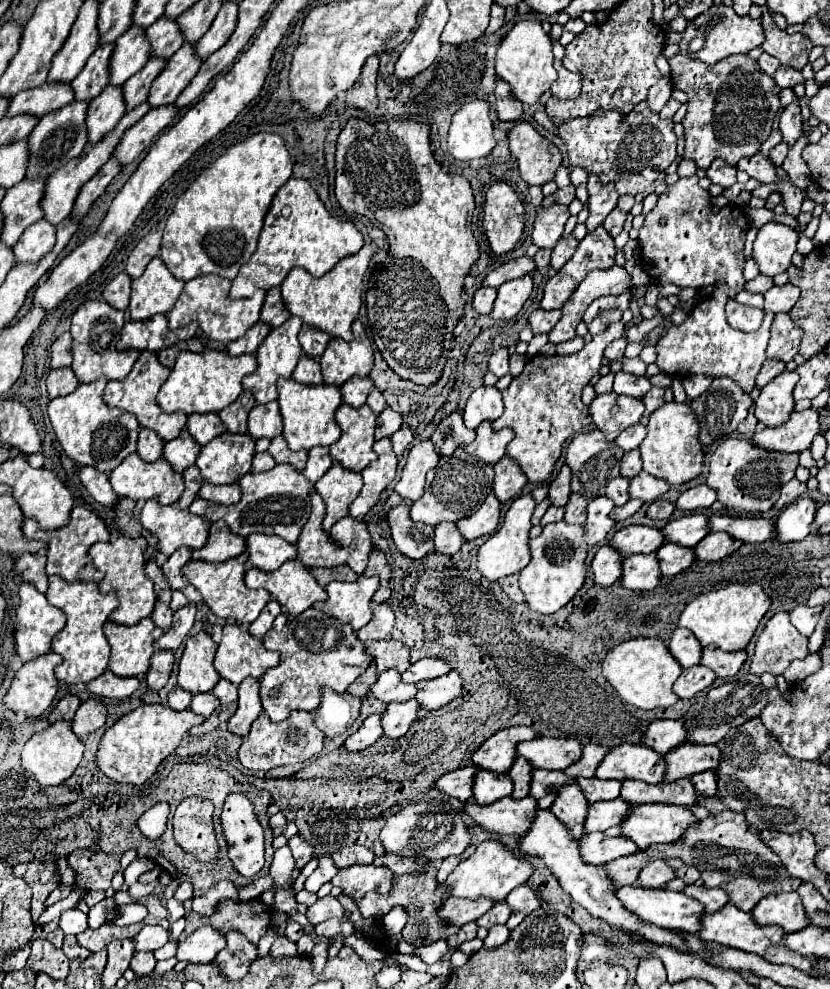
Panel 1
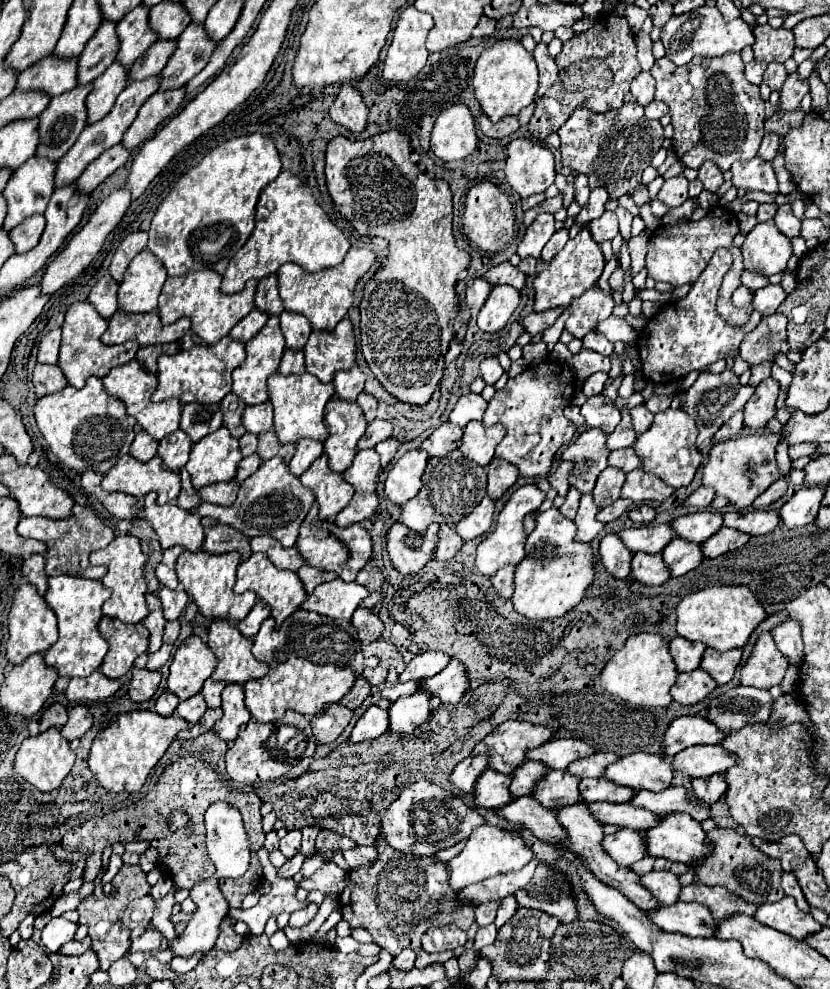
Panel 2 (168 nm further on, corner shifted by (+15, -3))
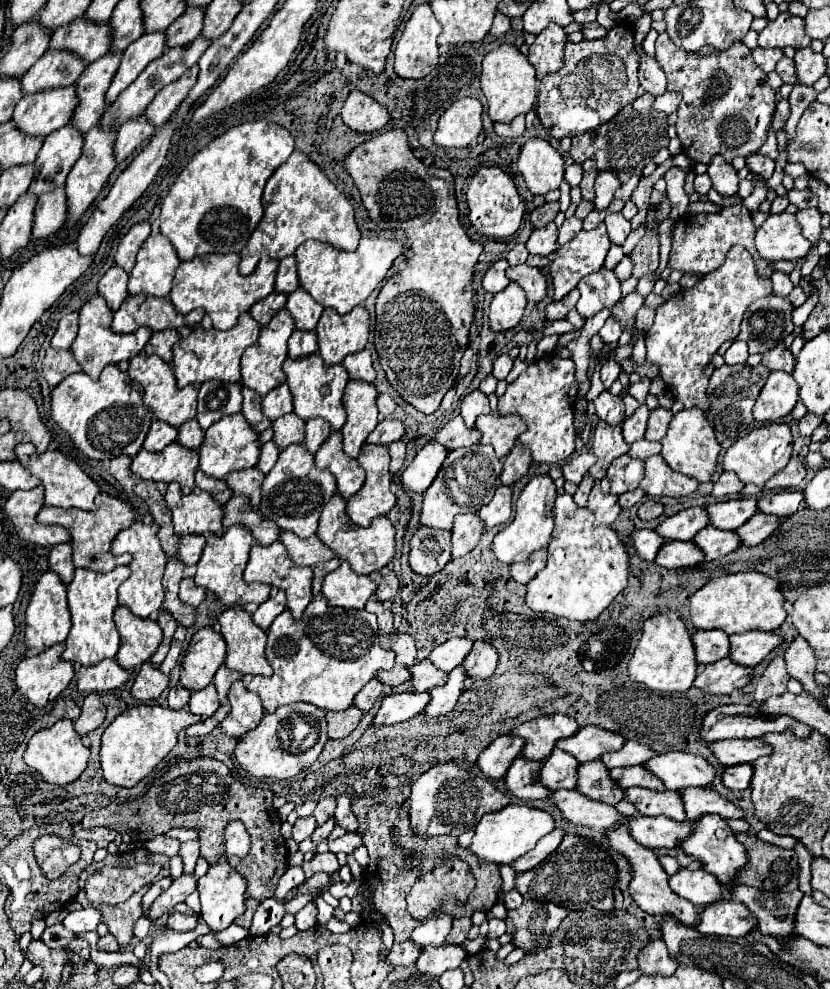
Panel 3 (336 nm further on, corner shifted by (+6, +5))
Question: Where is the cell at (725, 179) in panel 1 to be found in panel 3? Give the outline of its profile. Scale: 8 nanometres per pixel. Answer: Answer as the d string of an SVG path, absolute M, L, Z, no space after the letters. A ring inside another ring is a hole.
M721 155L713 157L713 161L709 163L709 177L713 181L713 189L723 195L723 197L731 197L737 195L739 191L739 177L737 171L733 169L733 165L729 161L725 161Z

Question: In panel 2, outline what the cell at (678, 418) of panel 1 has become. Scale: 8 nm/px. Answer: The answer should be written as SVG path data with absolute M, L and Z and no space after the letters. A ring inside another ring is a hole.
M666 409L654 415L654 423L650 429L640 433L634 441L634 451L642 461L642 469L666 481L666 485L678 489L690 485L698 465L702 463L702 455L696 449L698 429L692 417L682 409Z

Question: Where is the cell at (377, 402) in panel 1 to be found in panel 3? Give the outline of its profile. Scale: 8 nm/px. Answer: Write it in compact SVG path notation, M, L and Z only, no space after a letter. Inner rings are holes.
M383 393L383 395L377 397L377 407L379 407L379 413L381 413L383 417L389 417L389 415L395 411L397 403L391 399L391 395Z

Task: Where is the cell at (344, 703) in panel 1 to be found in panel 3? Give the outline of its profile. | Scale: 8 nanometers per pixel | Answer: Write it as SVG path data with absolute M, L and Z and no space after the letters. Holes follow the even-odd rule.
M351 705L349 709L345 711L329 711L327 713L327 727L329 727L329 737L331 739L345 739L347 735L351 735L351 731L359 725L363 713Z

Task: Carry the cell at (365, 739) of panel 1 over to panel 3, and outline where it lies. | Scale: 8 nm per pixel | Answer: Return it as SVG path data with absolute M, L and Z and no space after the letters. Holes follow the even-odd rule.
M391 693L383 697L373 725L395 725L419 715L429 703L429 693Z

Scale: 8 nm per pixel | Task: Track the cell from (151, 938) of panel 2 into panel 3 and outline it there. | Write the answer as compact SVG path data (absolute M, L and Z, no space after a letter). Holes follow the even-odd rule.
M171 913L169 919L167 919L167 927L175 929L175 931L191 931L195 929L199 923L199 915L193 913L193 915L183 915L183 913Z

